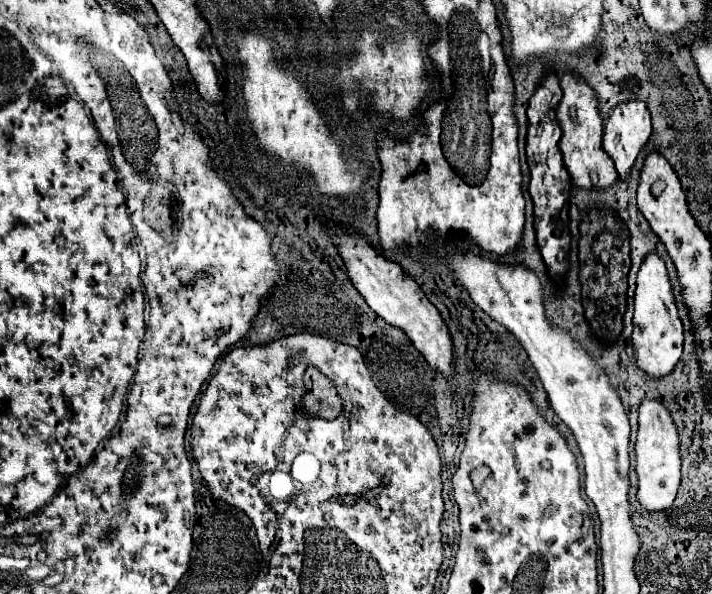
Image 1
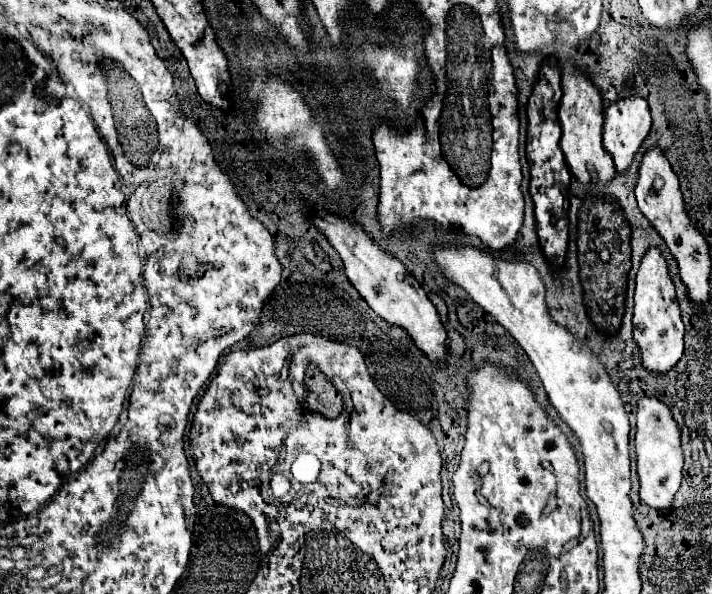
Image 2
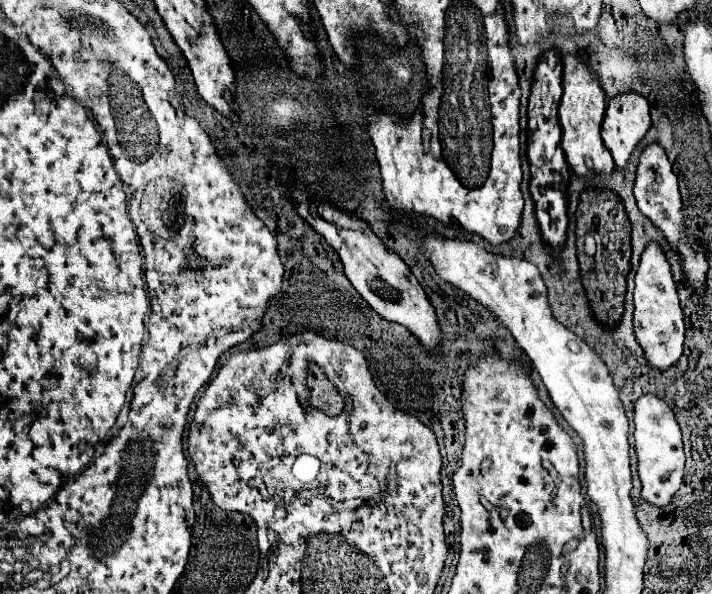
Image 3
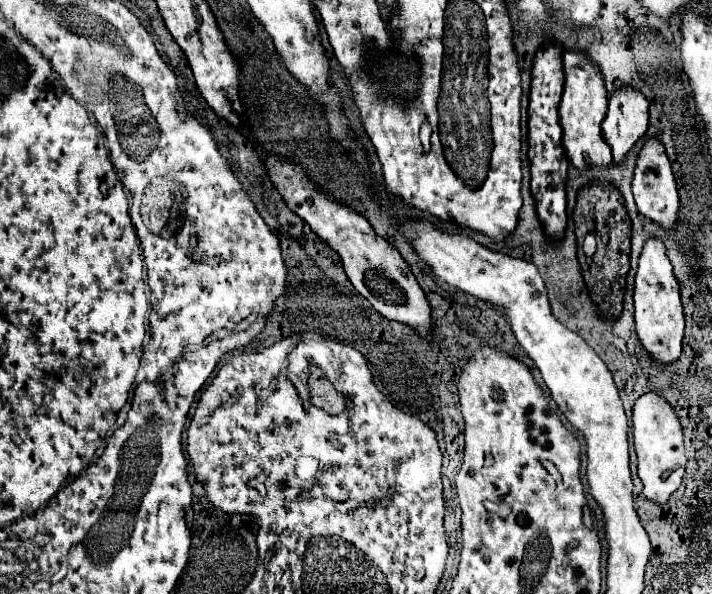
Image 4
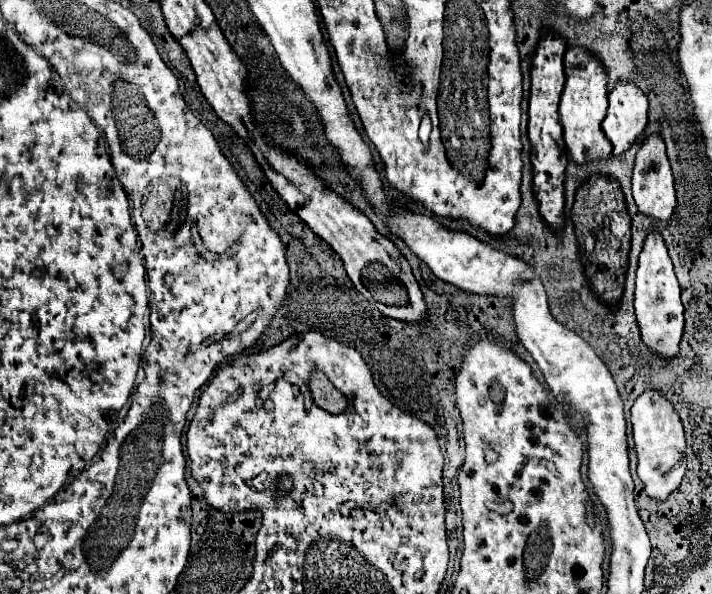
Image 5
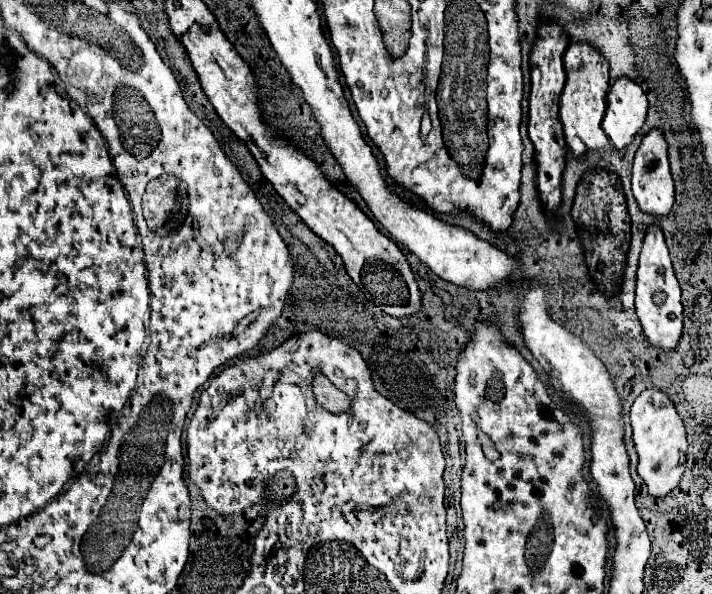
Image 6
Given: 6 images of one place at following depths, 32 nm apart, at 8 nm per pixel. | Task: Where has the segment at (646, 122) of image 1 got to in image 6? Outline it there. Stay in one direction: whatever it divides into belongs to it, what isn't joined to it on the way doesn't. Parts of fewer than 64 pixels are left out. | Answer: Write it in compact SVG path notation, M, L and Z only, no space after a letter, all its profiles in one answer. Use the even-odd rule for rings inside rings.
M616 78L606 94L604 132L620 150L632 142L634 134L642 128L648 112L644 90L630 78Z

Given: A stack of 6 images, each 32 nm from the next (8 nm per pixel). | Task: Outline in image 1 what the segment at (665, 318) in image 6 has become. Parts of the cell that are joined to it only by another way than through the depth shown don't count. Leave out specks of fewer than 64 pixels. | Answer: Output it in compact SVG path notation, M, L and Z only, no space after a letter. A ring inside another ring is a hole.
M650 252L644 258L644 264L638 270L636 280L636 296L634 296L634 332L632 332L632 344L638 356L638 366L652 378L662 378L674 370L682 356L682 344L684 344L684 326L678 316L678 308L674 302L672 284L666 272L664 260Z

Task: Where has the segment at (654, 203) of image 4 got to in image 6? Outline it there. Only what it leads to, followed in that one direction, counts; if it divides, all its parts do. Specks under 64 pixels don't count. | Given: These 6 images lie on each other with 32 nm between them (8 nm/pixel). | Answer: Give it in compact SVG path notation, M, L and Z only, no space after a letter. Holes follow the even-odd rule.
M652 128L642 138L642 144L636 150L634 166L632 166L632 192L640 210L648 214L666 216L674 204L674 182L672 182L670 164L668 164L668 142L664 140L664 134L660 128Z

